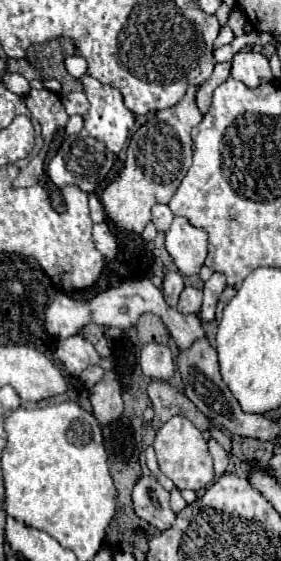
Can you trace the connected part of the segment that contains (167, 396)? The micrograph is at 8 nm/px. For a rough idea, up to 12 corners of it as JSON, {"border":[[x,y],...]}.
{"border":[[155,380],[147,394],[153,402],[153,428],[185,416],[199,430],[209,420],[169,382]]}

